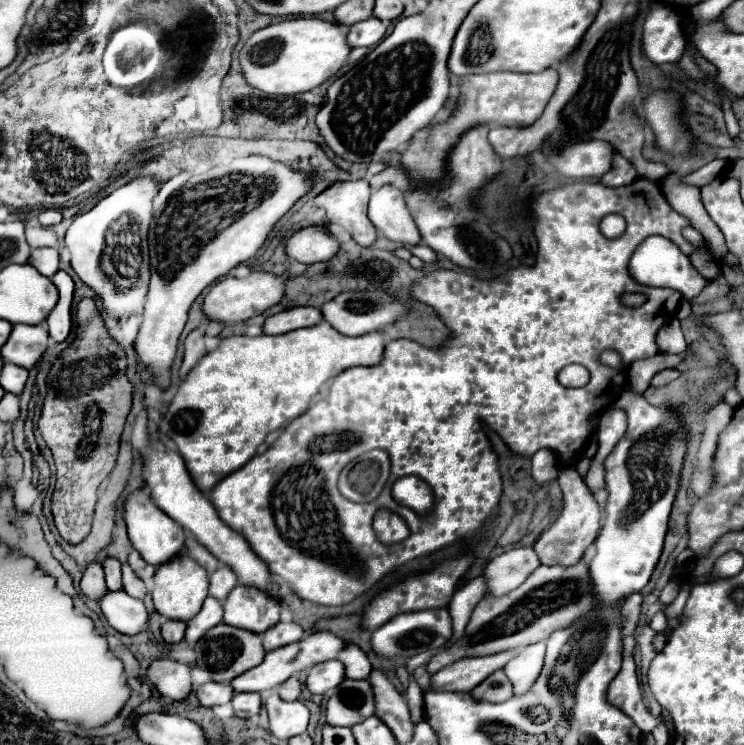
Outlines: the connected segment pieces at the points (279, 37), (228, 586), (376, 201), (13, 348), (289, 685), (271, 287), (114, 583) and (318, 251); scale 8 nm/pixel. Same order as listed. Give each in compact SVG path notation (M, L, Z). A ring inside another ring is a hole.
M296 17L256 31L240 51L240 65L252 87L270 95L296 95L332 79L348 63L350 51L348 37L338 23L318 17Z
M220 565L216 573L210 575L210 595L216 597L220 603L224 601L224 597L228 597L228 593L238 585L236 575L232 573L230 567Z
M394 187L378 189L368 203L368 217L378 229L378 233L394 243L400 243L406 249L420 245L422 237L406 209L404 193Z
M14 325L10 339L2 347L2 357L8 363L32 369L48 347L48 327L40 325Z
M294 675L290 677L288 681L284 681L280 687L278 687L278 695L286 701L294 701L294 699L300 699L300 693L302 693L302 683L300 679Z
M252 271L244 279L224 277L222 281L218 281L204 299L204 313L210 319L218 319L224 325L228 325L228 323L246 321L246 319L252 319L252 317L264 313L272 305L278 305L282 301L282 297L284 297L284 275L266 273L266 271Z
M106 559L104 561L104 573L106 573L106 585L110 591L122 589L122 565L118 559Z
M304 227L286 241L288 257L306 265L330 261L338 253L338 249L340 243L336 241L336 237L322 227Z

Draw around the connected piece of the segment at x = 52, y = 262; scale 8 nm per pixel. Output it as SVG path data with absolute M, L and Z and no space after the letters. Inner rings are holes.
M52 247L32 249L28 263L32 263L32 267L36 267L42 275L54 277L54 273L58 271L58 251Z

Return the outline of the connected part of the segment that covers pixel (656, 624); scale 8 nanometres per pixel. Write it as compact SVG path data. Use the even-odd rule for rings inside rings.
M660 609L660 611L654 615L654 619L650 621L650 627L652 627L654 631L666 631L666 629L668 629L668 615L666 615L666 609Z

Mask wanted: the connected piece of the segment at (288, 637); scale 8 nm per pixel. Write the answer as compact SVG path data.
M288 621L288 623L278 623L274 627L270 627L264 635L262 635L262 641L264 641L264 649L266 651L274 651L274 649L280 649L284 645L290 645L290 643L296 643L304 637L304 629L294 623L294 621Z

